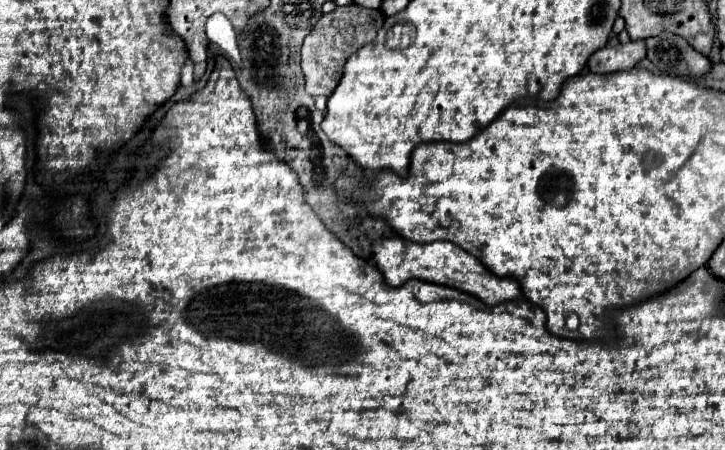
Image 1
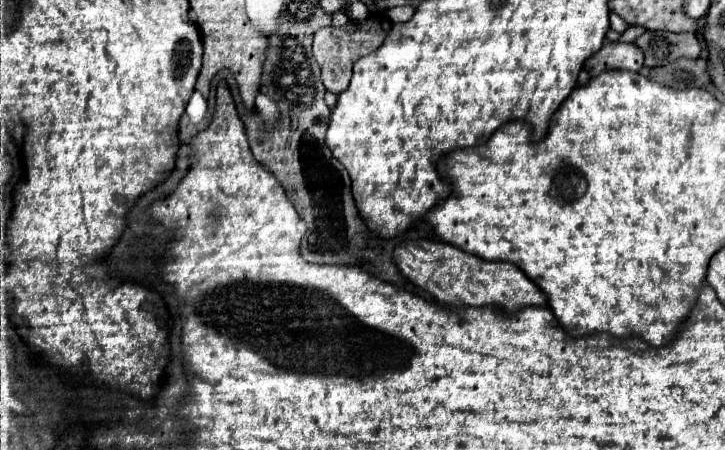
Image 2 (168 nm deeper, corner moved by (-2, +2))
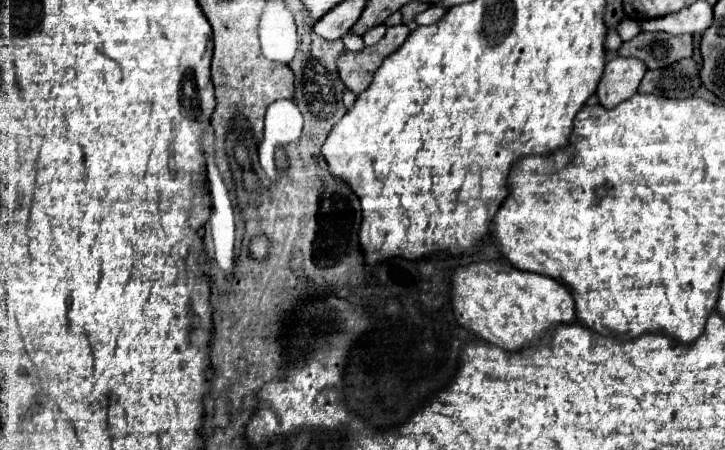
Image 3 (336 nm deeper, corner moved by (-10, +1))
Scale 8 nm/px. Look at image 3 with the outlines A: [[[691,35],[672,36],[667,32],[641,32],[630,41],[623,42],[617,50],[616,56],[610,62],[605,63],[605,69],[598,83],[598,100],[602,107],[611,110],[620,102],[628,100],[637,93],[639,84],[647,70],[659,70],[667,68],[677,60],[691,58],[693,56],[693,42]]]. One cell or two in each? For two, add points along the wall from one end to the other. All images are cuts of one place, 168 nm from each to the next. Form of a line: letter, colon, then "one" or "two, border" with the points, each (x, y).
A: two, border (619, 56), (636, 57), (647, 69)

